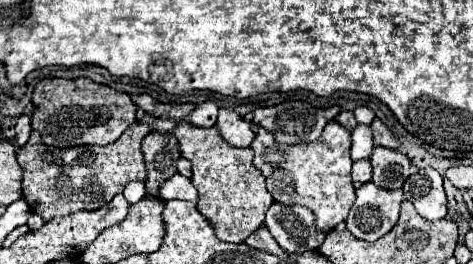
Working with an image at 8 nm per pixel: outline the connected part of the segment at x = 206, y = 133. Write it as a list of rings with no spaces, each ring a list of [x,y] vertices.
[[[141,94],[137,98],[137,106],[155,118],[177,120],[173,134],[179,140],[181,156],[191,160],[193,164],[193,186],[199,192],[197,210],[209,220],[215,230],[215,236],[223,242],[241,244],[249,234],[253,234],[265,218],[267,208],[273,204],[271,194],[265,188],[265,178],[253,166],[253,154],[249,148],[235,148],[229,146],[219,138],[215,126],[211,128],[197,128],[191,126],[185,118],[193,110],[193,104],[159,104],[149,94]]]

